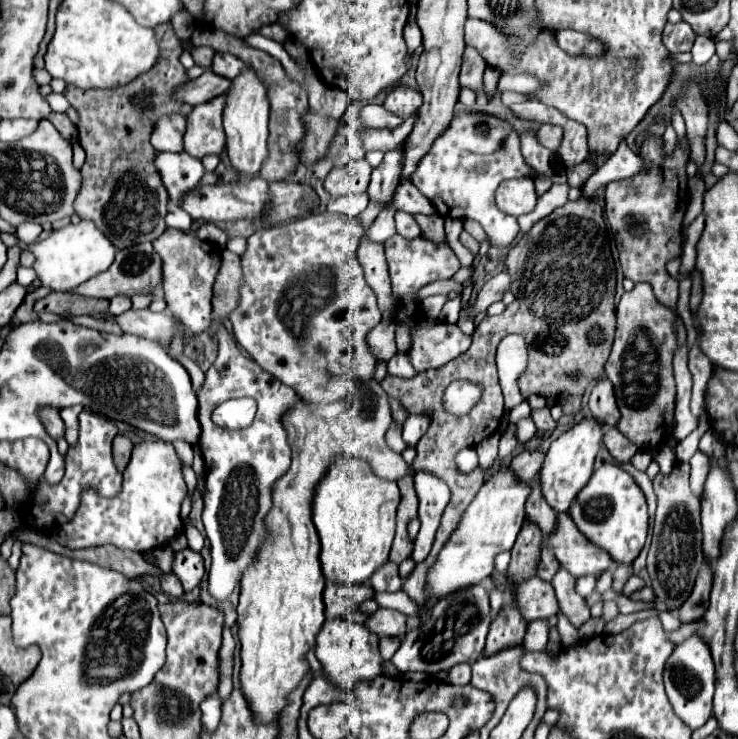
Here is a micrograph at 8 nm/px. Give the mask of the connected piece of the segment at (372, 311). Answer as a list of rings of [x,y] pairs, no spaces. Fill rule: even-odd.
[[[317,214],[309,218],[301,218],[289,224],[261,228],[247,240],[247,250],[241,254],[241,300],[237,308],[231,312],[229,320],[233,324],[233,332],[237,342],[251,354],[251,358],[269,374],[279,378],[283,384],[291,386],[303,400],[321,406],[335,402],[345,396],[353,396],[353,404],[349,410],[349,426],[345,430],[345,446],[343,454],[351,454],[363,458],[371,464],[373,472],[385,480],[399,480],[407,474],[413,474],[405,464],[401,454],[393,452],[385,444],[385,432],[391,426],[391,408],[387,402],[387,394],[373,380],[375,358],[371,356],[365,336],[367,332],[379,324],[381,312],[377,308],[377,296],[371,286],[363,278],[363,268],[357,262],[357,246],[361,236],[365,234],[361,220],[345,214]],[[353,258],[353,286],[347,284],[345,264]],[[331,268],[335,276],[335,294],[303,294],[303,284],[299,282],[301,274],[317,276],[319,270]]]

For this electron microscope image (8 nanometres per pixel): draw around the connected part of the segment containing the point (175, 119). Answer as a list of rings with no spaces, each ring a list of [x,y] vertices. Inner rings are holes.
[[[179,114],[161,116],[153,128],[151,144],[155,150],[167,150],[167,152],[183,152],[183,134],[185,134],[185,122]]]

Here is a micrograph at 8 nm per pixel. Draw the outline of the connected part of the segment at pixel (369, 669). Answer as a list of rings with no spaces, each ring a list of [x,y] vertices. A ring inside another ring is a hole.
[[[333,618],[323,624],[323,630],[317,634],[315,656],[323,666],[325,678],[343,692],[351,692],[359,682],[371,682],[381,674],[377,634],[371,634],[363,624],[351,624],[343,618]]]

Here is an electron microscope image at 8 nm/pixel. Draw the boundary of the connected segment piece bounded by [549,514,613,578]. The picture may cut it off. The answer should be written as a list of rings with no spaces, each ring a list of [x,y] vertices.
[[[559,514],[557,518],[559,518],[559,526],[555,528],[555,534],[549,536],[549,542],[565,570],[569,570],[571,574],[575,574],[575,578],[579,578],[587,574],[599,576],[601,572],[611,568],[613,560],[609,552],[591,544],[577,530],[569,514]]]

